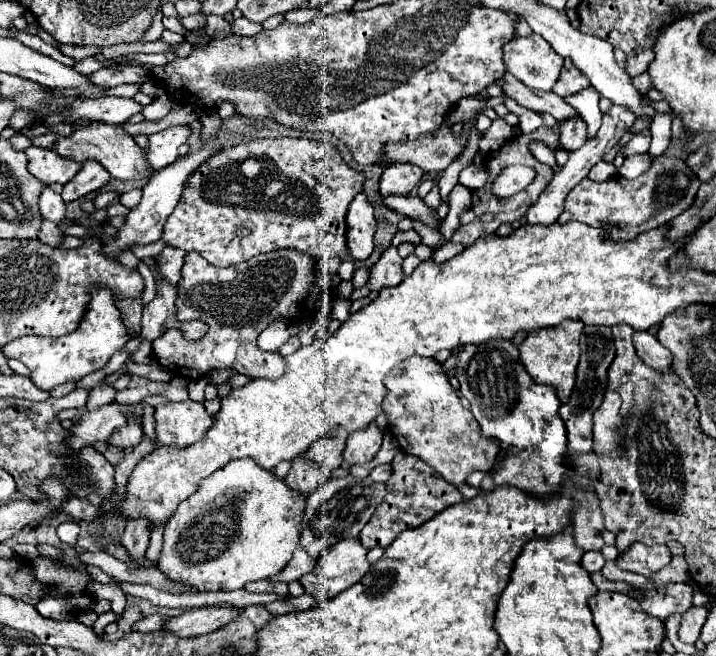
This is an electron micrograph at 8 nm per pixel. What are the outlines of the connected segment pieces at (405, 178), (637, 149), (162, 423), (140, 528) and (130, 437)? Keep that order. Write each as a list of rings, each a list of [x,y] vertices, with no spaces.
[[[391,164],[383,168],[379,192],[381,196],[389,194],[409,194],[423,178],[423,170],[413,164]]]
[[[649,128],[641,130],[639,134],[635,134],[625,146],[623,146],[623,156],[633,156],[633,154],[645,154],[649,150],[649,144],[651,144],[651,132]]]
[[[171,402],[157,406],[155,410],[155,442],[157,446],[187,448],[199,442],[207,428],[211,426],[211,416],[201,402]]]
[[[129,520],[127,522],[125,532],[121,536],[121,544],[123,548],[127,548],[133,560],[145,558],[145,550],[149,546],[149,534],[151,534],[149,520]]]
[[[125,412],[125,416],[127,416],[127,424],[115,430],[113,436],[111,436],[111,440],[109,440],[113,446],[123,448],[123,450],[133,448],[133,446],[137,446],[143,440],[141,422],[135,420],[135,416],[131,412]]]

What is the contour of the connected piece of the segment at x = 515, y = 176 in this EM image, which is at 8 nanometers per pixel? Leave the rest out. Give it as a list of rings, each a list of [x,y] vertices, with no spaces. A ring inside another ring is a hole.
[[[507,166],[495,178],[491,194],[497,198],[511,198],[513,194],[525,190],[535,178],[535,170],[529,166]]]

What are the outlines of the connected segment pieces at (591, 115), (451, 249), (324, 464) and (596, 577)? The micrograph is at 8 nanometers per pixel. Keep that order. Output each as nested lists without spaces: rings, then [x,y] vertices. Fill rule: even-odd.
[[[585,88],[581,90],[579,94],[573,94],[573,96],[567,96],[563,98],[569,106],[573,106],[579,116],[587,122],[589,130],[587,130],[587,136],[595,136],[597,130],[599,130],[599,124],[601,124],[601,110],[599,110],[599,94],[595,94],[595,88]]]
[[[451,241],[435,251],[433,260],[437,263],[444,263],[457,254],[461,253],[465,247],[461,243],[452,243]]]
[[[337,430],[335,438],[319,438],[315,444],[309,446],[309,450],[303,454],[307,460],[315,462],[323,472],[331,474],[335,468],[341,466],[343,462],[343,448],[345,448],[345,438],[347,430]]]
[[[593,572],[591,580],[597,590],[623,592],[641,604],[641,610],[667,622],[671,614],[683,614],[693,606],[693,588],[689,584],[655,584],[647,580],[643,586],[633,586],[629,582],[611,582],[601,572]]]

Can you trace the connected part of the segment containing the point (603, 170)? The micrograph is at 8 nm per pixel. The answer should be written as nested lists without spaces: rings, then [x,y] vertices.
[[[595,166],[595,168],[591,168],[587,178],[603,182],[603,180],[609,180],[611,176],[615,176],[615,166]]]

